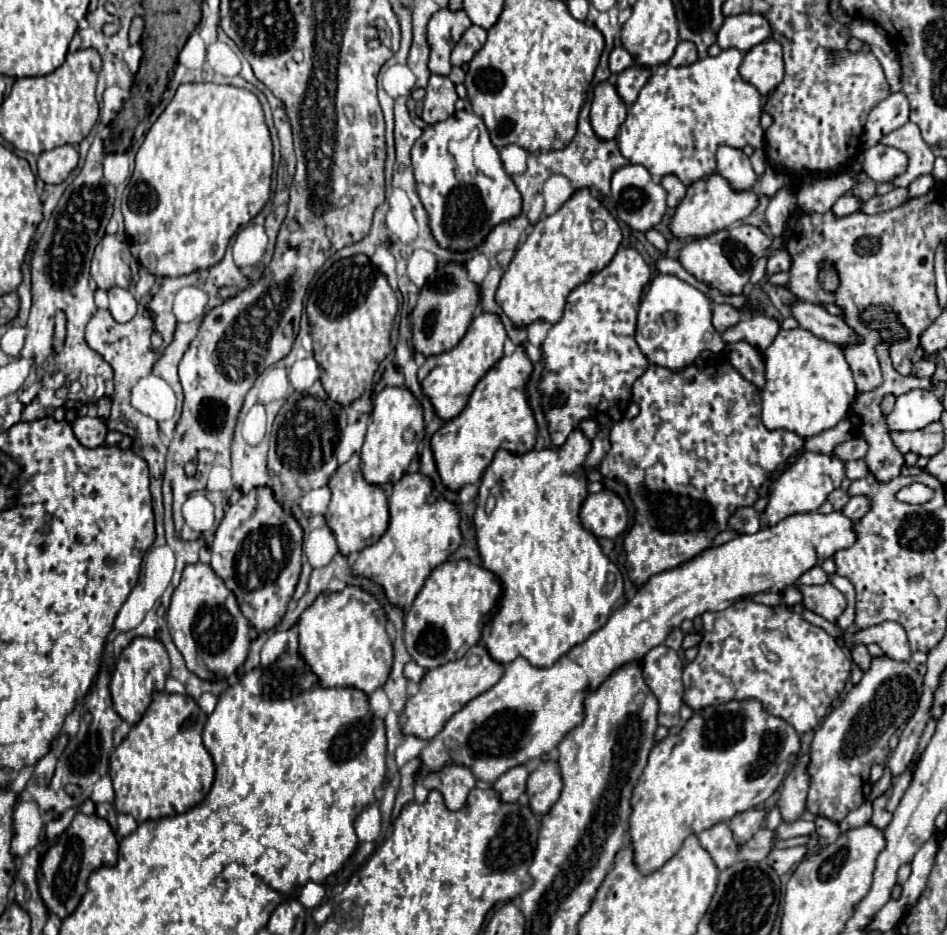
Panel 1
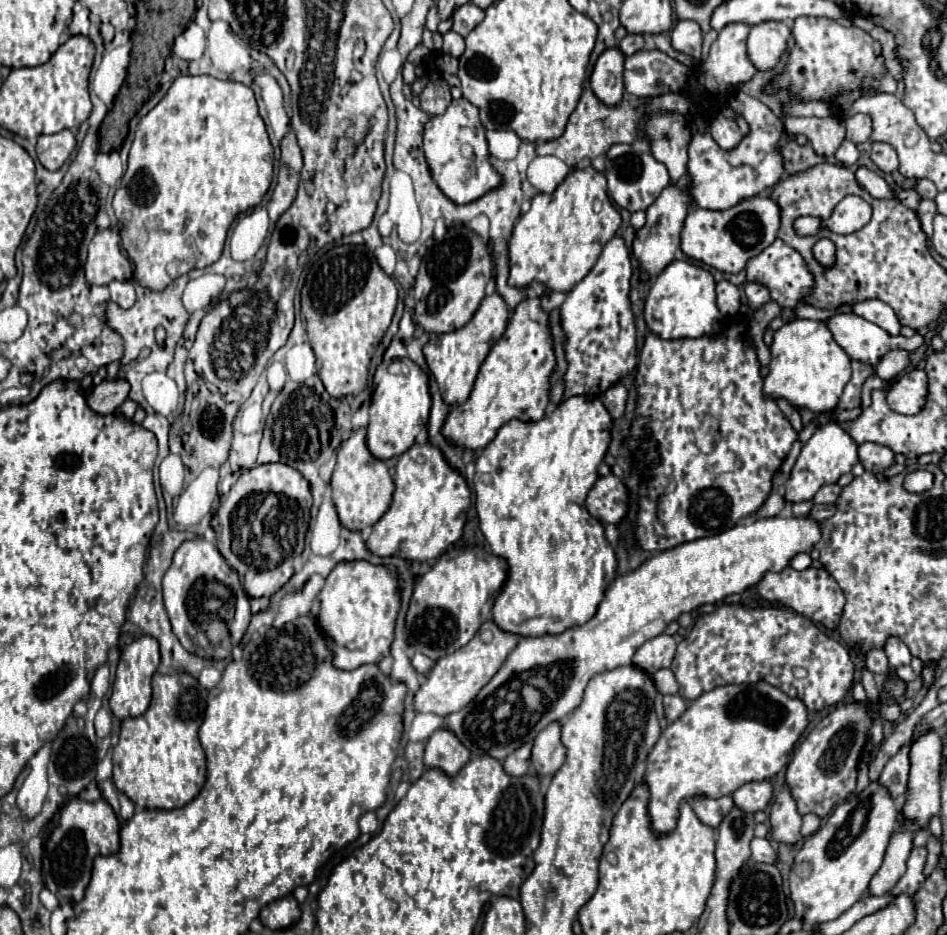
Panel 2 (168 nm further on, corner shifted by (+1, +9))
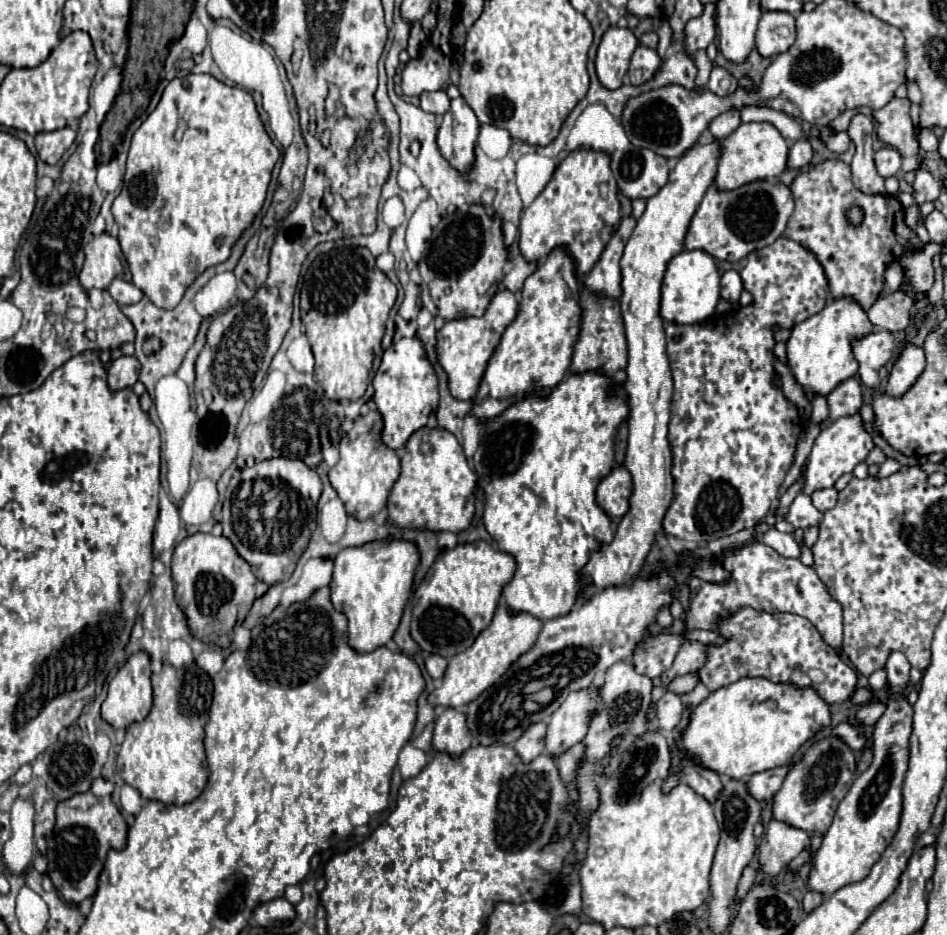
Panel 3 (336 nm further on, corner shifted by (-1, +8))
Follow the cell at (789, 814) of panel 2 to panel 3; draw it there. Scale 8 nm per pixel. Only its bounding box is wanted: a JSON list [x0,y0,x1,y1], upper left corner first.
[758,820,810,878]

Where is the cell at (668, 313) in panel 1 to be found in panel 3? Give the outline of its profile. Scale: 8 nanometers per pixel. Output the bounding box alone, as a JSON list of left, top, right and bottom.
[660,250,720,324]

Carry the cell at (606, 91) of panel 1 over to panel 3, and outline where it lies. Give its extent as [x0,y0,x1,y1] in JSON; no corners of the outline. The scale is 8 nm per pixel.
[596,26,638,86]

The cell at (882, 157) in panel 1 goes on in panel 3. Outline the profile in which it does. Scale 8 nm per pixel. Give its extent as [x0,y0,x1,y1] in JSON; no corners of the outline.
[874,148,902,178]

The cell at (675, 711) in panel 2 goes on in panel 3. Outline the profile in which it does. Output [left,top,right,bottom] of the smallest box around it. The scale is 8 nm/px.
[658,692,684,732]

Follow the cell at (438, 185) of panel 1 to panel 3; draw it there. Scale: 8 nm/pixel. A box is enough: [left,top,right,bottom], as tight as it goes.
[438,98,478,172]

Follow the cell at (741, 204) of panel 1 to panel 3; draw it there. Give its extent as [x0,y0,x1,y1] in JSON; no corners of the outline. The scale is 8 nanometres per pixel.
[716,122,788,190]

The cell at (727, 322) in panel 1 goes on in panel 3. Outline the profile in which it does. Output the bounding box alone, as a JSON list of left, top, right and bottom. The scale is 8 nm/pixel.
[720,270,742,302]

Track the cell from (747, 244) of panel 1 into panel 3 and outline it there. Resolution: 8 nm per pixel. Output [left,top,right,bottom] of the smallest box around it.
[684,180,792,262]

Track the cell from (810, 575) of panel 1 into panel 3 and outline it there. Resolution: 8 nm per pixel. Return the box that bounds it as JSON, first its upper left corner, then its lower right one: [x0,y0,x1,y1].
[762,528,800,558]

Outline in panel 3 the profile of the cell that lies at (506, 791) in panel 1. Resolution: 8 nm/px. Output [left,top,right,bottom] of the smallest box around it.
[514,722,546,762]

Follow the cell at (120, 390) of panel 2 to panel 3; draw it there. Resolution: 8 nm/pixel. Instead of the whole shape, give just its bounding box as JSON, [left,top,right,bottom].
[108,356,140,390]

